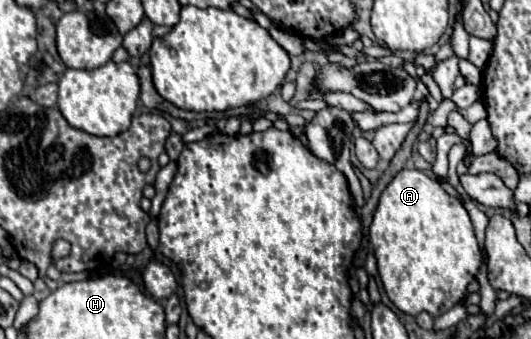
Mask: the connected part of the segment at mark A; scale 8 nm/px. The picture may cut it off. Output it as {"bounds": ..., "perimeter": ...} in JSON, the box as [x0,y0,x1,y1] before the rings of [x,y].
{"bounds":[369,167,481,317],"perimeter":[[[411,167],[401,169],[381,193],[377,211],[373,213],[373,223],[369,227],[369,241],[373,245],[377,271],[387,297],[397,309],[413,317],[421,311],[427,311],[433,317],[449,311],[467,293],[467,285],[481,267],[481,251],[467,209],[457,197],[445,193],[435,179]]]}

